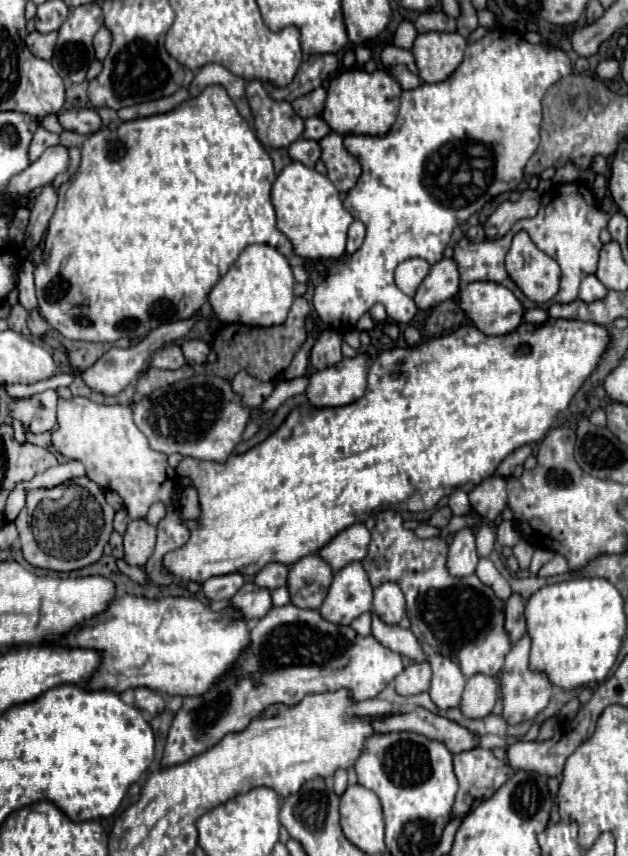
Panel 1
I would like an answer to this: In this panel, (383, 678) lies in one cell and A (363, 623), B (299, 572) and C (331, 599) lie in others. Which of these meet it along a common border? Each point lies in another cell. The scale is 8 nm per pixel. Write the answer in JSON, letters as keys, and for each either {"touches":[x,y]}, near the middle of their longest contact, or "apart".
{"A":{"touches":[358,633]},"B":{"touches":[302,607]},"C":{"touches":[331,621]}}

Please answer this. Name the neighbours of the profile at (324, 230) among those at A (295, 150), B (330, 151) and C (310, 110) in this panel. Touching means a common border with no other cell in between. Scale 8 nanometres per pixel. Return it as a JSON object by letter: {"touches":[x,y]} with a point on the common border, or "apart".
{"A":{"touches":[303,163]},"B":{"touches":[333,184]},"C":"apart"}

